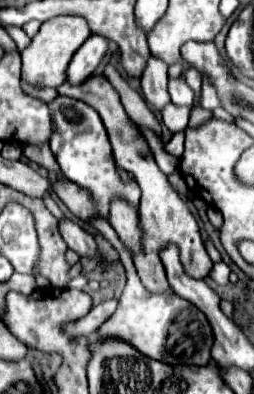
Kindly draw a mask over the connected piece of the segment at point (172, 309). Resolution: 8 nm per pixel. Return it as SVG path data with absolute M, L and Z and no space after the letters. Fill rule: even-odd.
M91 220L92 225L100 234L104 236L116 248L122 264L126 271L127 282L118 310L100 326L98 334L100 336L116 336L132 346L136 346L142 354L166 362L170 366L208 366L212 362L212 344L214 344L214 334L208 318L202 314L202 310L196 310L192 302L180 298L172 290L166 290L162 294L152 294L138 276L133 260L130 260L130 253L118 238L115 230L108 220Z

